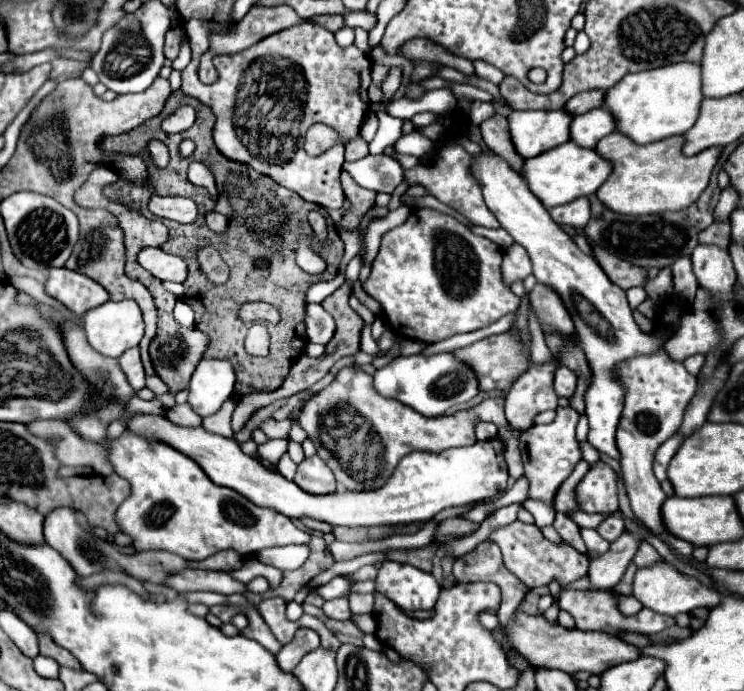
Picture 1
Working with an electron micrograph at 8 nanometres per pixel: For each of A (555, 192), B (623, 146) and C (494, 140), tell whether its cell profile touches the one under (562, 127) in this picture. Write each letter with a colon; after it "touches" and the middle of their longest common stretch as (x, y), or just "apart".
A: touches (546, 150)
B: apart
C: touches (512, 141)

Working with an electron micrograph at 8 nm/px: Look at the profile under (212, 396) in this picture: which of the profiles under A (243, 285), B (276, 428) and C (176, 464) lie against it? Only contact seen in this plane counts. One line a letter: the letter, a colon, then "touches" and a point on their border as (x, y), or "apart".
A: touches (229, 363)
B: apart
C: apart

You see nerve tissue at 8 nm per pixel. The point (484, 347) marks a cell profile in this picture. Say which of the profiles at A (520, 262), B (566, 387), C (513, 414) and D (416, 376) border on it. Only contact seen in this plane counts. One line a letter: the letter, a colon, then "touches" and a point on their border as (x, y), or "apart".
A: apart
B: apart
C: touches (518, 376)
D: touches (468, 368)

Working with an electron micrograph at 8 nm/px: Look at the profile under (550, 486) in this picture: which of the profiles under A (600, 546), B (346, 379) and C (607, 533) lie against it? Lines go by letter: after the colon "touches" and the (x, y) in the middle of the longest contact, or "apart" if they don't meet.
A: apart
B: touches (521, 454)
C: apart

